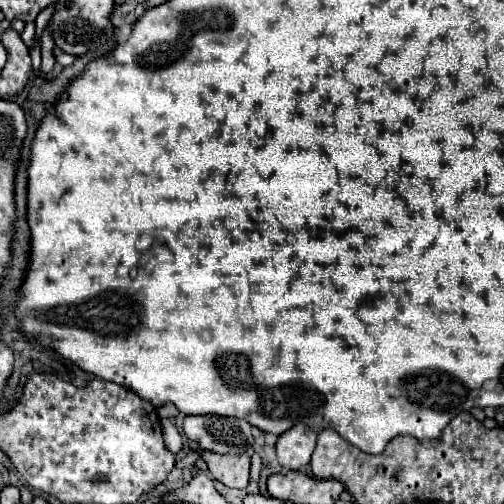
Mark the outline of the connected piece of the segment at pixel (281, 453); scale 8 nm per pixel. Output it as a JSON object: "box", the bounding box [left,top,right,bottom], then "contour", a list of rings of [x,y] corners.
{"box":[276,424,316,470],"contour":[[[294,424],[288,432],[278,436],[276,456],[284,470],[302,470],[314,452],[316,432],[306,424]]]}

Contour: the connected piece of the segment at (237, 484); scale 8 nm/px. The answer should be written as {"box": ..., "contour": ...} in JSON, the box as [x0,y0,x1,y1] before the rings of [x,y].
{"box":[200,452,250,488],"contour":[[[200,452],[214,480],[222,482],[228,488],[246,488],[250,478],[250,456],[248,454],[216,454],[216,452]]]}

